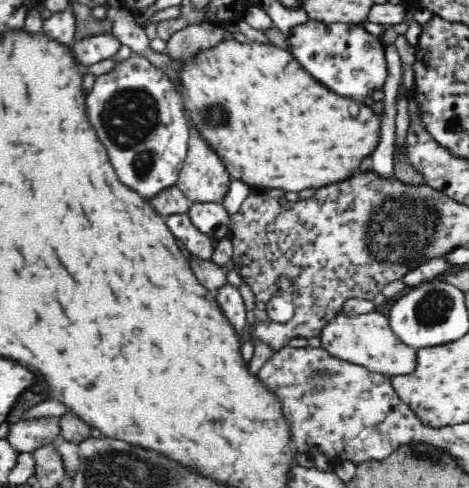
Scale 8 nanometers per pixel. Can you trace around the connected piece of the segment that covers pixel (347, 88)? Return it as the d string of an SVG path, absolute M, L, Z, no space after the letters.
M308 19L304 23L292 25L286 31L286 39L292 57L300 63L300 66L317 82L338 95L362 101L364 97L372 96L372 93L380 89L385 82L384 48L381 41L367 30L364 21L326 23Z

